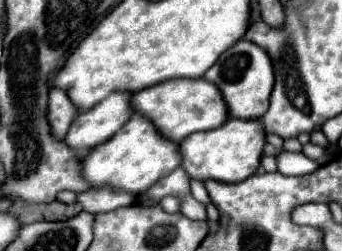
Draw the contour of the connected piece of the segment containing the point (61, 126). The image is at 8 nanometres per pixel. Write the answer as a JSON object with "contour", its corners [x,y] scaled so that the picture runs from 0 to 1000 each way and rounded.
{"contour":[[[149,359],[143,367],[143,422],[137,422],[137,486],[149,510],[149,542],[184,558],[208,478],[225,462],[219,422],[196,390],[190,359]]]}

